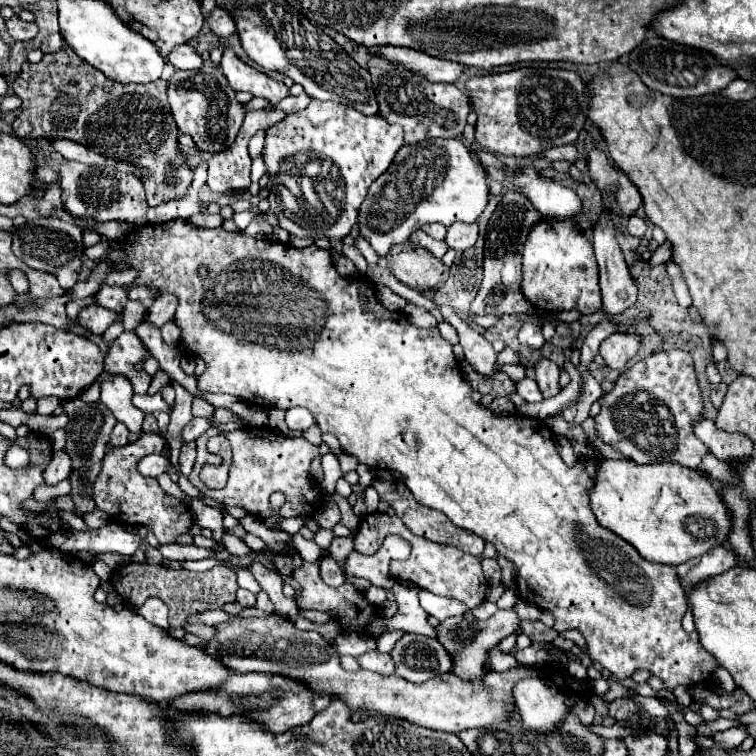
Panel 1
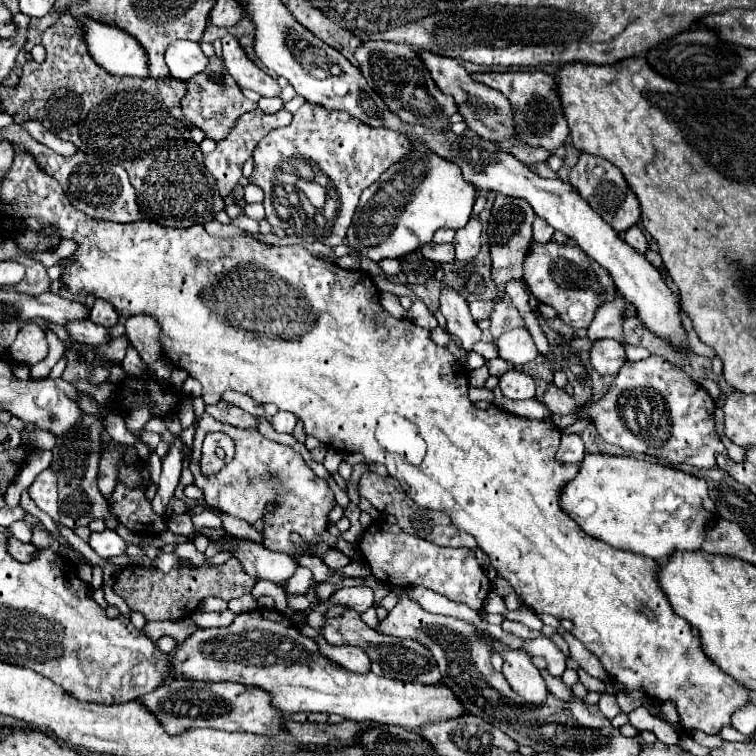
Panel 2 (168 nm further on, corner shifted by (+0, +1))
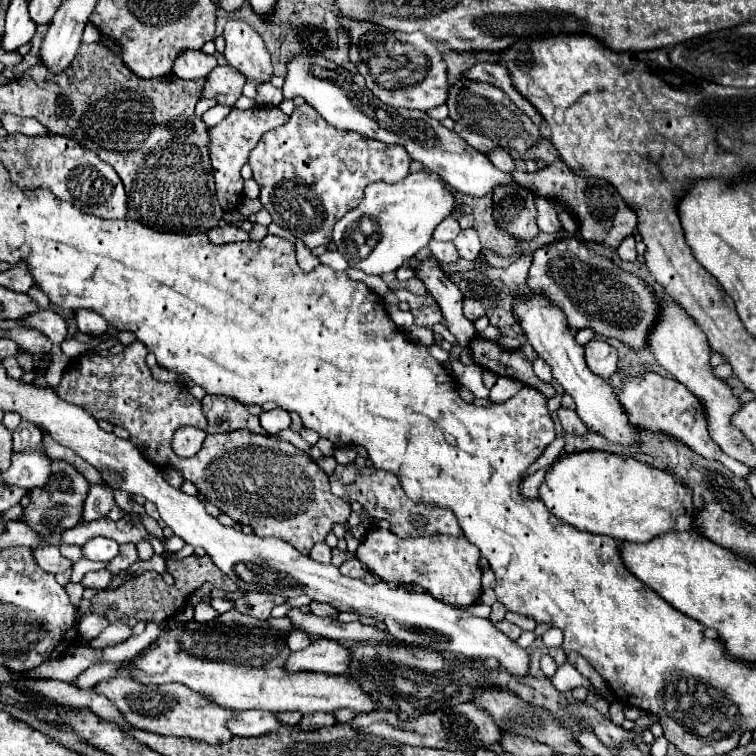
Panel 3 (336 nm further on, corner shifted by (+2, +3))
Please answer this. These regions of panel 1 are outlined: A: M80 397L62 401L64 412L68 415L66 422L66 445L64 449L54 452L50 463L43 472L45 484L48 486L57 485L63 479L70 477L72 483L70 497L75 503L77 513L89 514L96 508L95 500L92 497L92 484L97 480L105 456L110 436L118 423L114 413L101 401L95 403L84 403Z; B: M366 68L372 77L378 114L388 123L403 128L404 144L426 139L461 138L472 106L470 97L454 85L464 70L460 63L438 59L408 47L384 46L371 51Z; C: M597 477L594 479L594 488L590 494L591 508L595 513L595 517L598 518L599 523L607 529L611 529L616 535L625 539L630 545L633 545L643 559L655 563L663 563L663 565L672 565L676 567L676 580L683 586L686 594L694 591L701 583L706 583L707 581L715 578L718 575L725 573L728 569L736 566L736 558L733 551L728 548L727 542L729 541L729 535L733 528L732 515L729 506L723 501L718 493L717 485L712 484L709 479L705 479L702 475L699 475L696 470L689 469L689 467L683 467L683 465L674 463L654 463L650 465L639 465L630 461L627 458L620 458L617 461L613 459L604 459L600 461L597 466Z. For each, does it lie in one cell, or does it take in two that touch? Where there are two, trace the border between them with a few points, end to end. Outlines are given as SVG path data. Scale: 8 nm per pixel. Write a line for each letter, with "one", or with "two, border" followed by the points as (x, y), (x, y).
A: two, border (65, 447), (71, 462), (70, 476)
B: two, border (375, 49), (392, 64), (401, 64), (432, 82), (453, 84)
C: two, border (726, 544), (722, 542), (699, 556), (692, 557), (675, 566)

